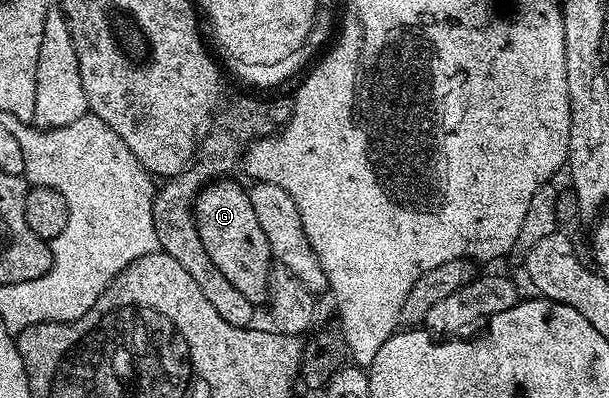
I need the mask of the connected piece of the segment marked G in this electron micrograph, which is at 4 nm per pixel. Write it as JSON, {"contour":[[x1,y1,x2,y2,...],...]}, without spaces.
{"contour":[[219,178,199,192,192,209,194,225,216,270,220,270,220,274,224,274,224,278,228,278,228,282,248,298,248,302,262,306,270,299,272,257,268,238,264,238,264,230,260,230,249,191,230,179,234,178]]}

